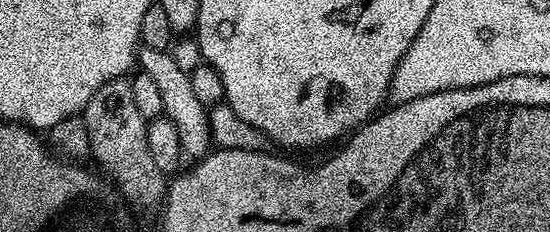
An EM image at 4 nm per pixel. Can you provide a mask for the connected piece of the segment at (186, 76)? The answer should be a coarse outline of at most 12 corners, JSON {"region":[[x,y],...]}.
{"region":[[142,45],[140,69],[159,87],[182,155],[210,153],[209,110],[169,50]]}

